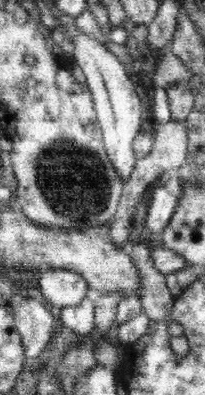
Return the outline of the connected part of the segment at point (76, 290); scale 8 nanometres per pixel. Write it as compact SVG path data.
M61 268L41 270L38 284L43 297L54 308L78 305L88 290L81 274Z

